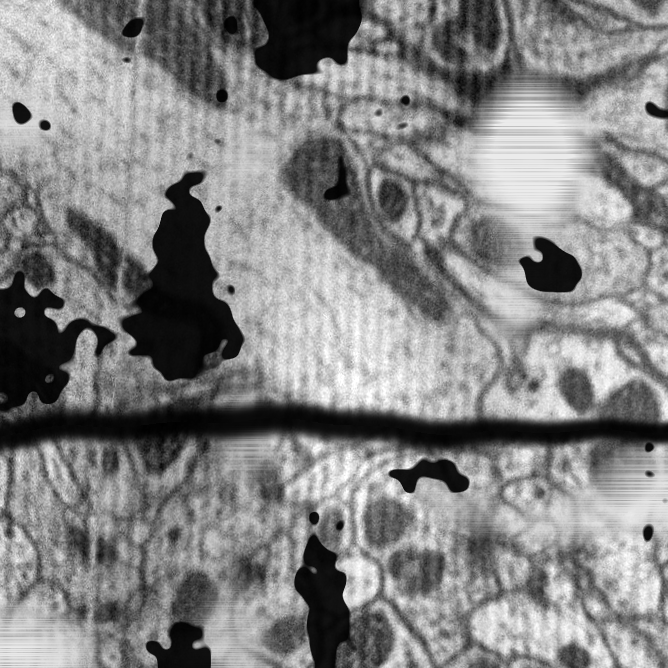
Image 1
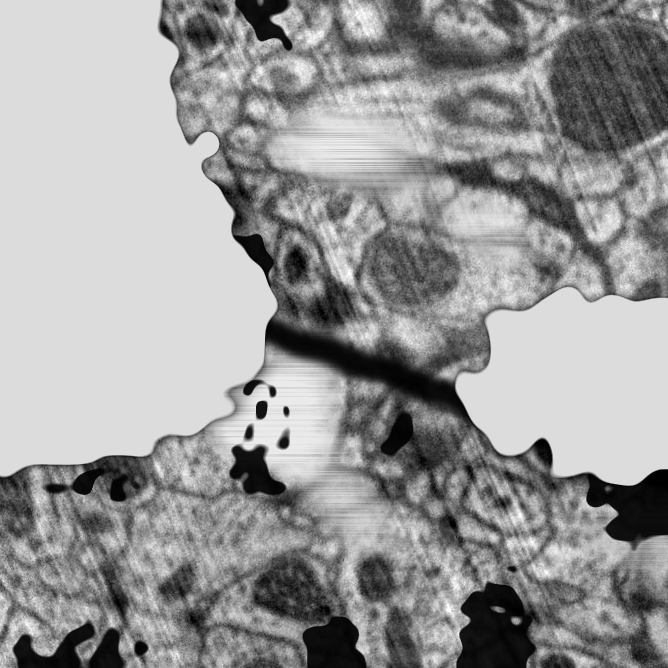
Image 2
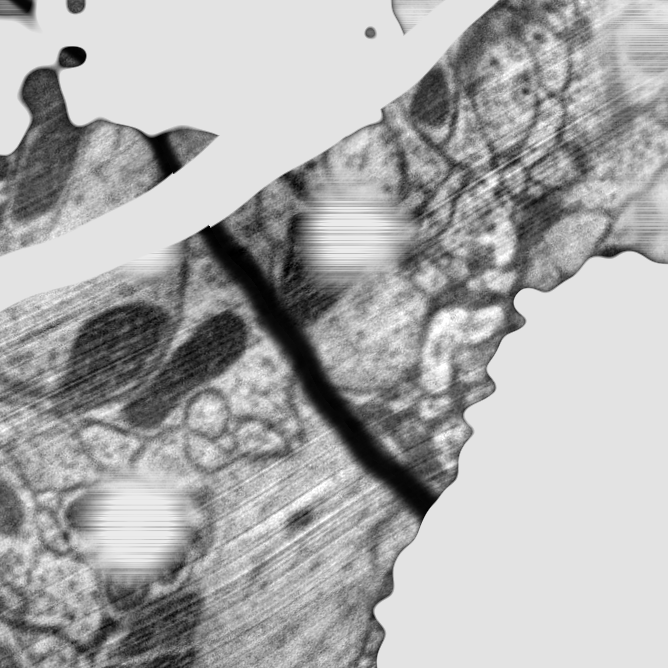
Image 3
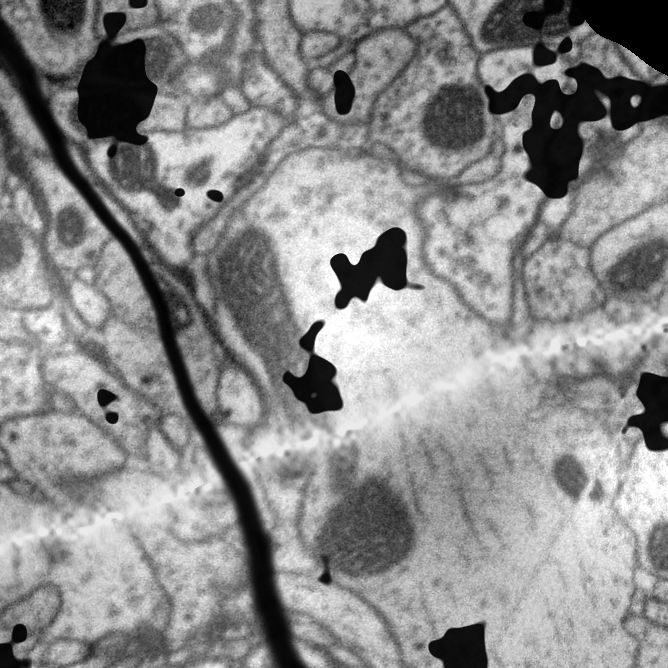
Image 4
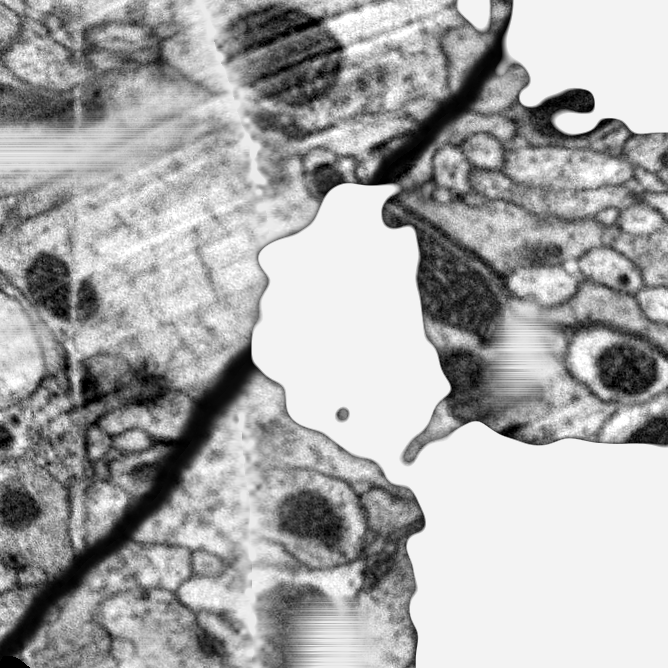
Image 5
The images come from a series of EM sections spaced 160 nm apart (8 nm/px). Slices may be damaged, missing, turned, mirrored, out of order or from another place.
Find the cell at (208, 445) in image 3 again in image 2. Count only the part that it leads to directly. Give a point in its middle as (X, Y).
(249, 137)

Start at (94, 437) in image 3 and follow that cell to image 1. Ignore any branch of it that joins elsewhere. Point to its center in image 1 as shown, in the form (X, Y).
(405, 1)

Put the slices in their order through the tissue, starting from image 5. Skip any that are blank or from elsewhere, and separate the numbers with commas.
5, 4, 1, 2, 3

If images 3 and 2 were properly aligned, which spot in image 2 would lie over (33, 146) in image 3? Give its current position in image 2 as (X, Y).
(529, 60)

